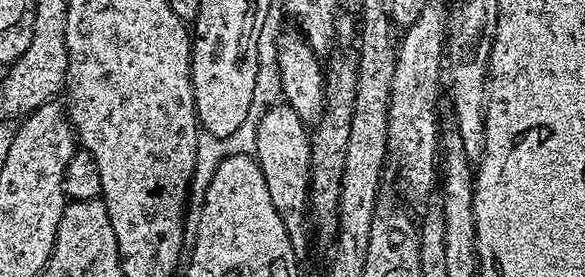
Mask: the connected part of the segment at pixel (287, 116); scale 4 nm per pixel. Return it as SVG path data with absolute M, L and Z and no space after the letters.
M285 102L274 104L254 128L253 155L268 182L268 194L272 197L272 206L288 230L294 252L299 258L305 257L306 247L312 240L312 228L308 223L308 205L306 195L310 189L310 132L302 119Z

